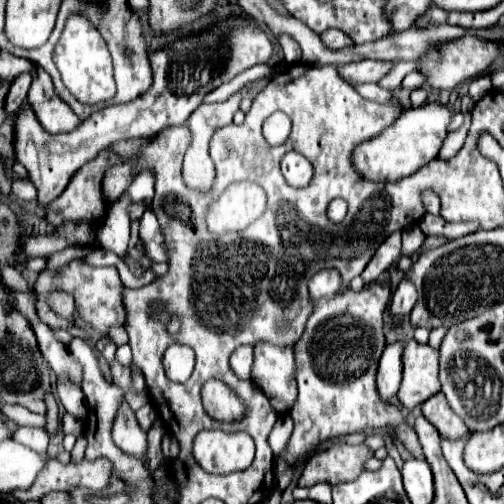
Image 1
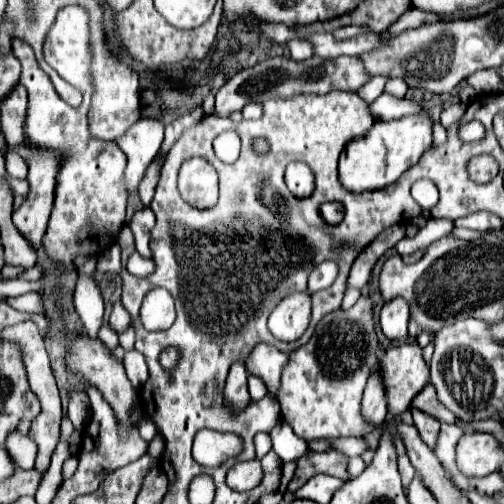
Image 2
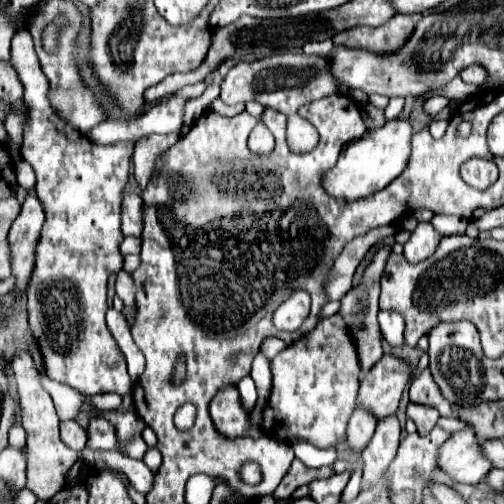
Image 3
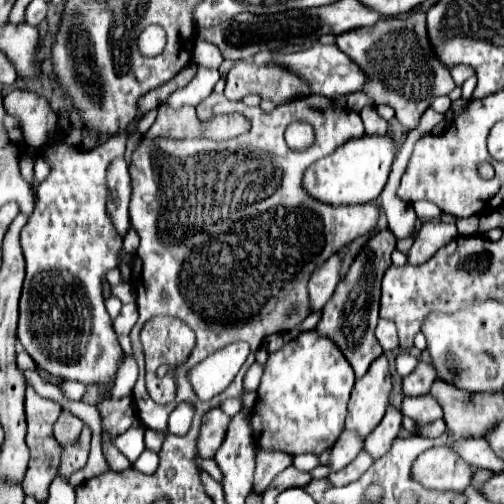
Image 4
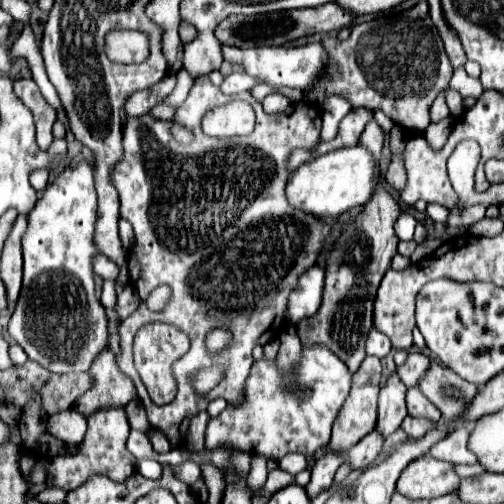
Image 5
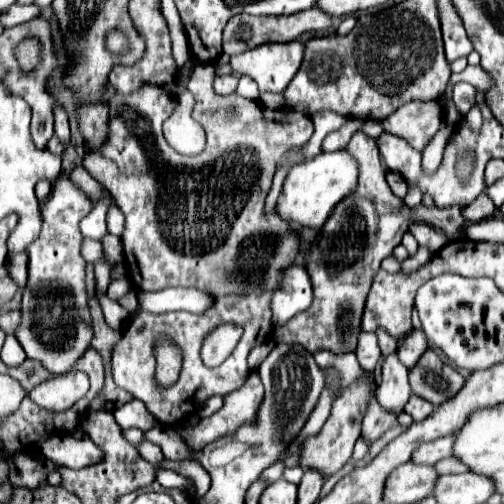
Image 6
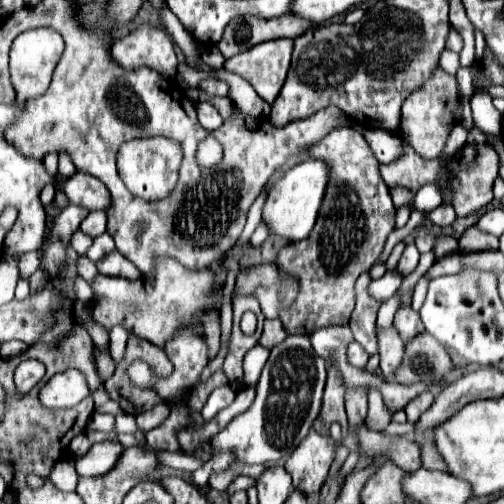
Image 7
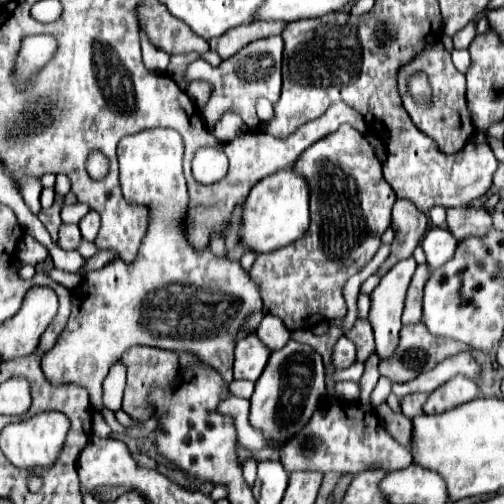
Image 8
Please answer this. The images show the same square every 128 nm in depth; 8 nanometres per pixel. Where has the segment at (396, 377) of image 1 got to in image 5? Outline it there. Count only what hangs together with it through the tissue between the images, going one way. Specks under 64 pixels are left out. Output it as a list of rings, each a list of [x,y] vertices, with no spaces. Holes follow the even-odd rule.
[[[324,454],[316,460],[310,470],[310,482],[306,484],[308,498],[316,498],[324,488],[328,488],[334,480],[338,466],[344,462],[344,454]]]

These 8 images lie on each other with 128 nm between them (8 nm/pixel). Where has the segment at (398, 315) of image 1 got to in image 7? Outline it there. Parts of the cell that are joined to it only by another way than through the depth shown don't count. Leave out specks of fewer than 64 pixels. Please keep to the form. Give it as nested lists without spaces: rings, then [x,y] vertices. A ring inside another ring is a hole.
[[[350,342],[346,346],[346,356],[348,356],[348,364],[362,368],[368,362],[368,354],[364,352],[364,348],[358,342]]]

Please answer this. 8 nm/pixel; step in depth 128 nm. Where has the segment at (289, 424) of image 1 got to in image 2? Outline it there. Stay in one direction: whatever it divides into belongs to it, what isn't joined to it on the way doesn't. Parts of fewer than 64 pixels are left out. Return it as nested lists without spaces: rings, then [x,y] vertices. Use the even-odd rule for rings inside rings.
[[[278,422],[272,432],[272,444],[274,444],[274,450],[276,454],[284,460],[284,462],[292,462],[292,460],[298,460],[300,456],[308,454],[308,442],[306,440],[300,440],[300,436],[294,434],[292,428],[286,424],[286,422]]]

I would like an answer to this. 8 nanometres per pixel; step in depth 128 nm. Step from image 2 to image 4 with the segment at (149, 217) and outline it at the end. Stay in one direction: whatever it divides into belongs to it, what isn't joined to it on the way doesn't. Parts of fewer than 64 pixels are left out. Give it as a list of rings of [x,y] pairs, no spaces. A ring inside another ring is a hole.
[[[120,156],[120,160],[112,160],[112,166],[108,166],[108,216],[112,216],[112,224],[118,236],[124,236],[130,228],[128,204],[130,176],[124,156]]]

